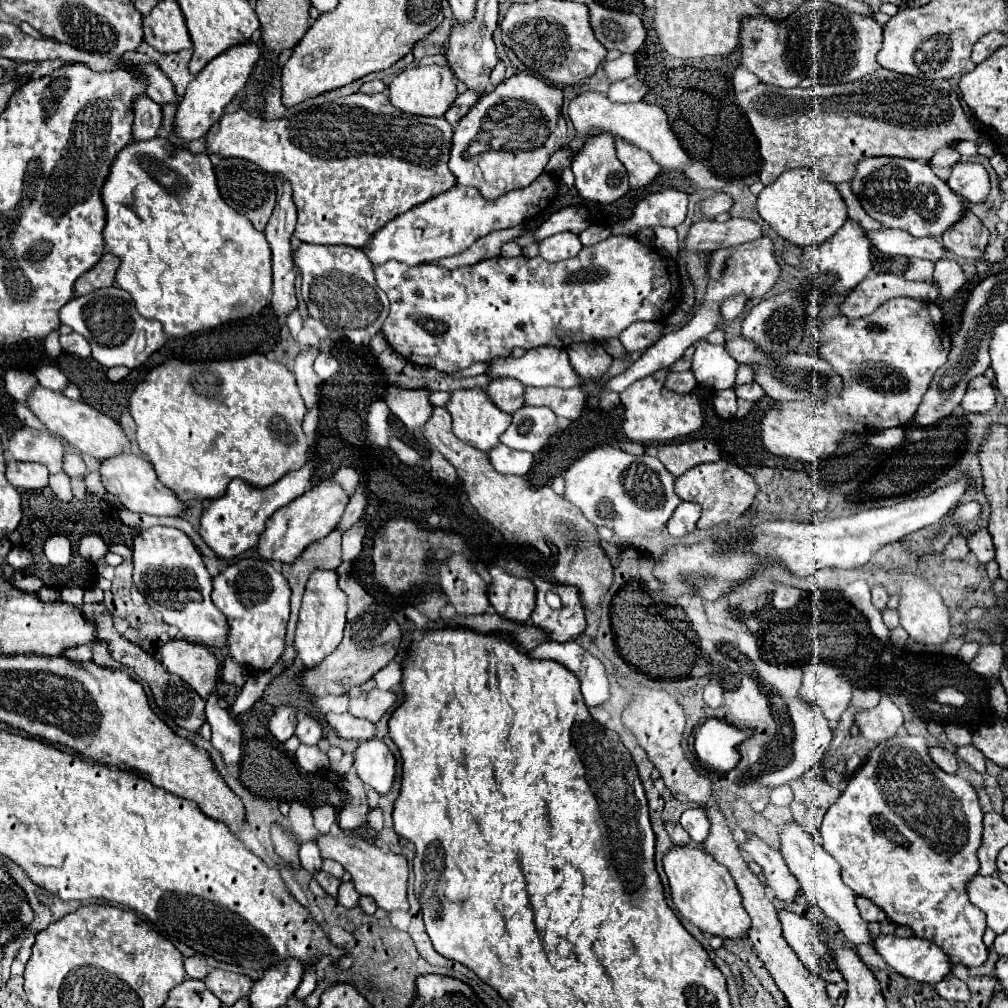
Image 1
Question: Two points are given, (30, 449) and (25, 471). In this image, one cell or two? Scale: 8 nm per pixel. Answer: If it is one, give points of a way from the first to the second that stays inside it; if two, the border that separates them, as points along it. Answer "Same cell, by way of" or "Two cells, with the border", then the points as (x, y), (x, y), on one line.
Two cells, with the border (12, 459), (21, 462), (36, 462), (39, 464), (44, 464), (48, 468), (48, 473), (50, 475)

